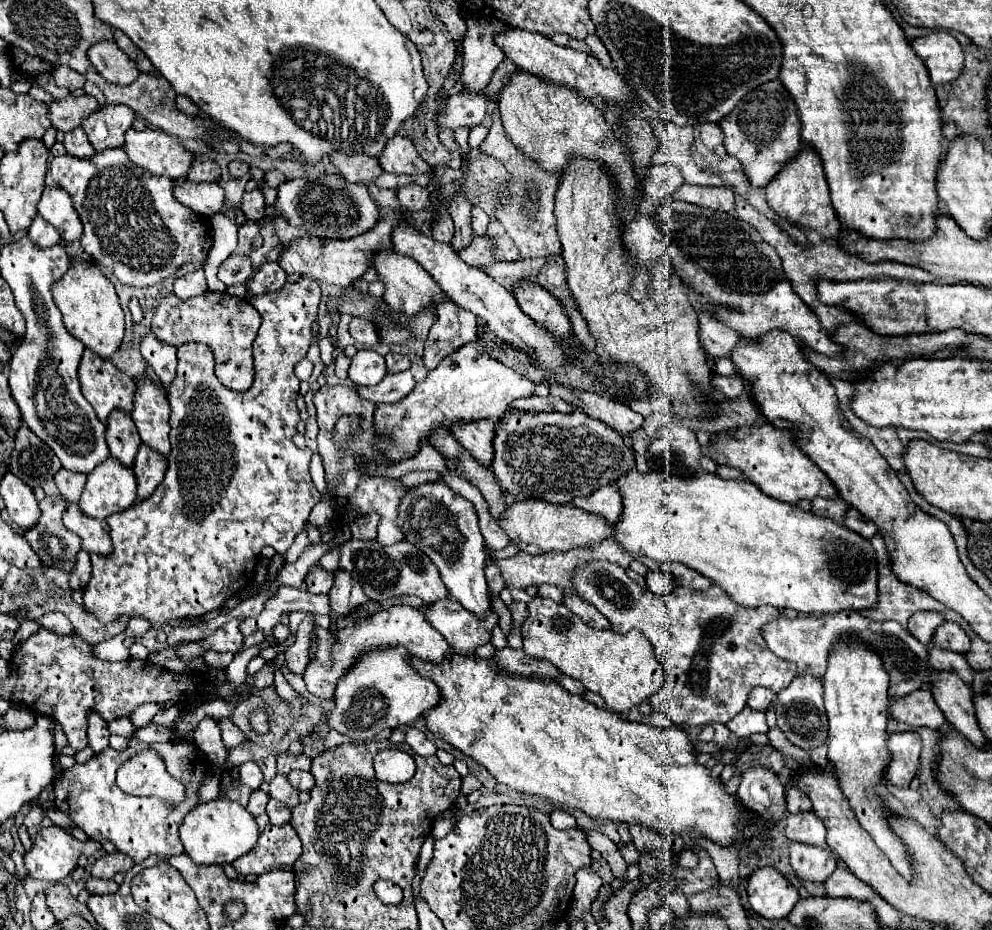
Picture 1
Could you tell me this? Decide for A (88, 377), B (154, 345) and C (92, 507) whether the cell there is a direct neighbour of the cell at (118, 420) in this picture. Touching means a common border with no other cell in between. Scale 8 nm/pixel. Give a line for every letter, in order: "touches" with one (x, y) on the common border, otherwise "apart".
A: touches (119, 412)
B: apart
C: touches (119, 462)

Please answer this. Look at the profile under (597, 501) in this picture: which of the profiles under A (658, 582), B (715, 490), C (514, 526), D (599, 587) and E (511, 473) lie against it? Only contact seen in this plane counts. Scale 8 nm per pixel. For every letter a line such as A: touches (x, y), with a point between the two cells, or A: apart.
A: apart
B: touches (621, 502)
C: touches (591, 513)
D: apart
E: touches (591, 493)

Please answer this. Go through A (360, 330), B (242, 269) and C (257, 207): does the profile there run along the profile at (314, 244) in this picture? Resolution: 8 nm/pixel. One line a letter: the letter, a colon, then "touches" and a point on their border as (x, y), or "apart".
A: apart
B: apart
C: apart

